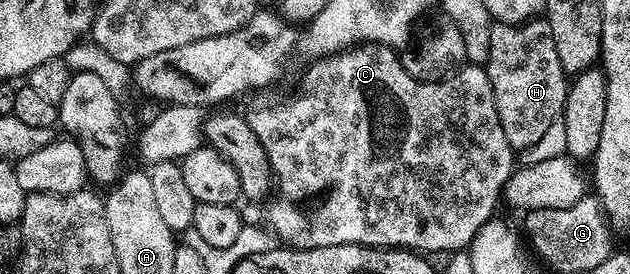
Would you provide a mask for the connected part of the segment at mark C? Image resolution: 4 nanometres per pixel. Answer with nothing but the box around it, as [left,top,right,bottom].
[245,43,516,253]

